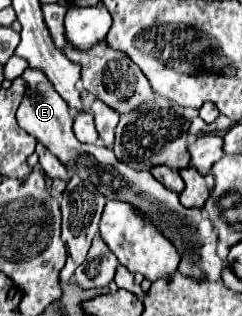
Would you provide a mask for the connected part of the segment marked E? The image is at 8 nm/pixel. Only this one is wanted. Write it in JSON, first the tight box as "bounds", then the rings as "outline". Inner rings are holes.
{"bounds":[16,68,224,280],"outline":[[[28,68],[22,78],[26,80],[28,90],[26,100],[22,100],[16,112],[18,124],[36,136],[38,142],[46,144],[46,148],[50,148],[50,152],[54,152],[54,156],[58,156],[72,174],[78,174],[82,180],[90,180],[108,200],[126,200],[142,210],[142,216],[156,224],[176,244],[178,252],[182,254],[178,266],[180,272],[186,272],[186,276],[206,276],[208,280],[220,280],[224,262],[216,256],[216,234],[208,216],[200,208],[184,208],[178,202],[178,194],[160,184],[148,170],[130,168],[128,164],[120,162],[108,148],[82,144],[72,130],[74,118],[70,116],[66,102],[54,92],[50,80],[46,80],[46,76],[42,76],[42,72],[36,68]]]}

